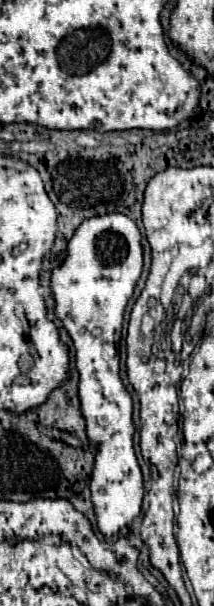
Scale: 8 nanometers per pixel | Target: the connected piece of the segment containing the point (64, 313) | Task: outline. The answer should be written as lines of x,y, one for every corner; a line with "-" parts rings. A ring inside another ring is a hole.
122,213
86,219
68,241
66,261
52,275
56,315
62,319
76,347
76,367
80,373
78,397
86,419
86,433
92,447
96,447
90,491
98,529
104,537
116,535
140,515
144,495
142,473
132,447
133,401
122,385
118,369
124,309
134,293
144,263
140,239
142,235
136,223

